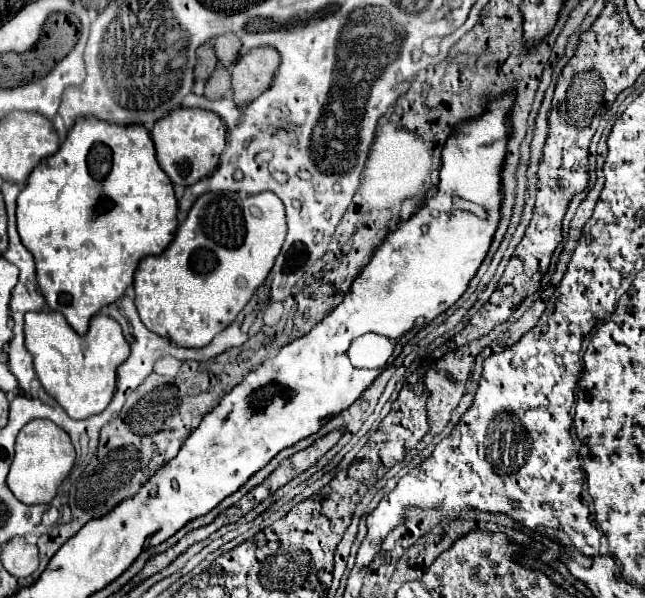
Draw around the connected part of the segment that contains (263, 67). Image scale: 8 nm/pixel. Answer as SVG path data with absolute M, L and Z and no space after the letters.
M255 47L241 55L233 65L233 101L237 105L251 103L269 85L279 67L281 55L275 47Z

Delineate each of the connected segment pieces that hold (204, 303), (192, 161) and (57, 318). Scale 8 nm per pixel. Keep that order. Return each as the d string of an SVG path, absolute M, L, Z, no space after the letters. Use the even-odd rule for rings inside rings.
M271 191L257 193L257 195L247 195L247 197L241 197L239 193L203 193L203 195L199 195L199 197L195 199L193 207L191 207L191 211L187 213L185 221L179 225L177 235L175 235L175 239L171 241L171 245L169 245L161 255L147 255L147 257L143 257L141 263L139 263L139 267L137 267L137 271L135 271L135 281L133 281L133 287L135 287L135 305L137 305L137 311L139 311L139 317L141 317L143 325L145 325L149 331L153 331L153 333L157 333L157 335L161 335L161 337L165 337L165 339L177 343L179 347L205 347L205 345L209 345L217 333L221 333L231 321L235 321L235 317L241 313L241 309L243 309L243 307L249 303L249 299L253 297L255 289L265 281L265 277L267 277L269 271L273 269L273 263L275 263L275 259L277 259L277 255L279 255L279 251L281 251L285 233L287 233L287 225L285 225L285 205L283 205L283 201L281 201L275 193L271 193ZM253 209L257 209L259 215L255 215Z
M173 109L169 115L159 119L151 129L151 139L155 143L157 161L169 179L177 185L189 187L199 179L207 177L219 163L219 155L225 149L225 123L219 115L207 109Z
M59 311L25 313L25 347L33 355L35 373L43 389L59 401L73 419L85 419L105 411L117 387L117 367L129 357L119 323L109 315L95 315L85 335L77 335Z

